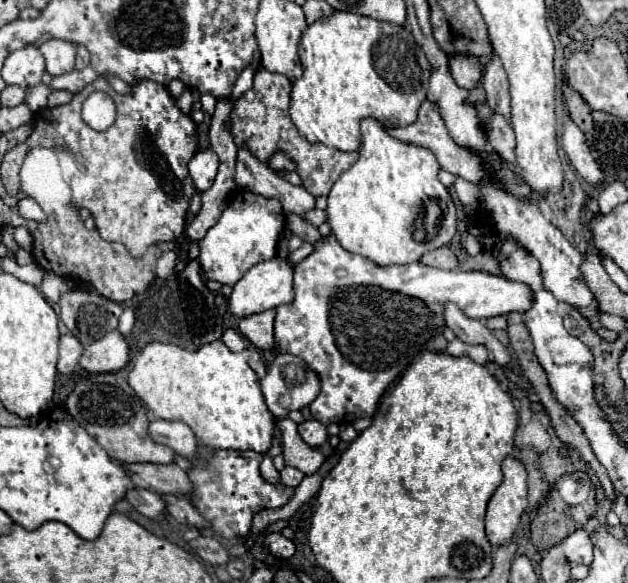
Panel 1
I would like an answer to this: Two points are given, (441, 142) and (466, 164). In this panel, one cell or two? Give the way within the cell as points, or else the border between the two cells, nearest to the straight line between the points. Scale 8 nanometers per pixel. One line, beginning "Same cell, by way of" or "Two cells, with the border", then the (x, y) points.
Same cell, by way of (454, 153)

